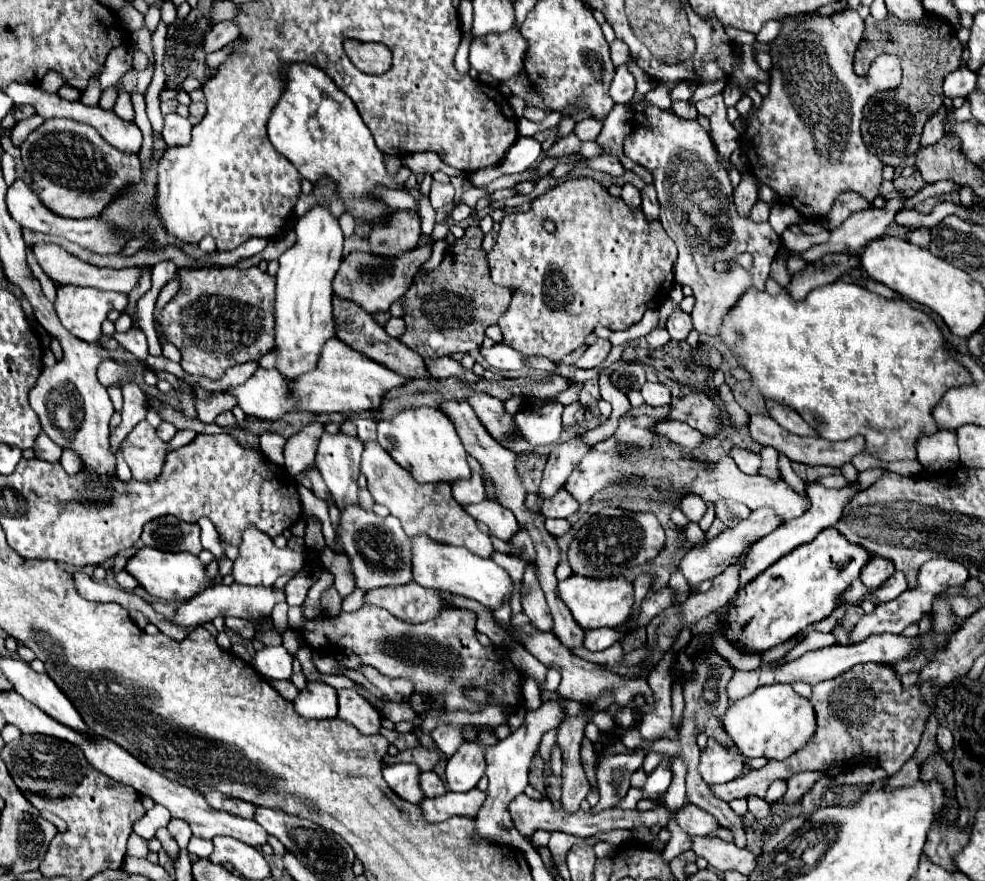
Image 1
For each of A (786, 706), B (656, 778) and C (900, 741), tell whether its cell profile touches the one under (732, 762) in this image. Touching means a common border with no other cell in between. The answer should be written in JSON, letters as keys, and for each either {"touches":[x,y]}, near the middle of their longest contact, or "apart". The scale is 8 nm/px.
{"A":{"touches":[738,749]},"B":"apart","C":{"touches":[725,782]}}

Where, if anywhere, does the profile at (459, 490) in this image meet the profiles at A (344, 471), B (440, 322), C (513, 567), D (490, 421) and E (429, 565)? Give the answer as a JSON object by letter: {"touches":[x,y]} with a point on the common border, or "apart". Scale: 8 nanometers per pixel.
{"A":"apart","B":"apart","C":"apart","D":"apart","E":"apart"}

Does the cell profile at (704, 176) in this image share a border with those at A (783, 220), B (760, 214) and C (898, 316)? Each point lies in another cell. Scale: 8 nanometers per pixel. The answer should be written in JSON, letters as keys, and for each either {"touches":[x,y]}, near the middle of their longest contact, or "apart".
{"A":{"touches":[772,229]},"B":{"touches":[756,221]},"C":{"touches":[736,303]}}

